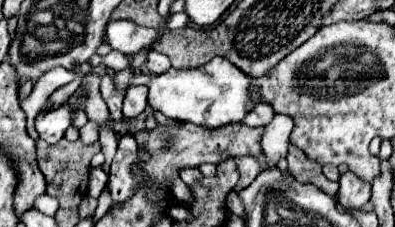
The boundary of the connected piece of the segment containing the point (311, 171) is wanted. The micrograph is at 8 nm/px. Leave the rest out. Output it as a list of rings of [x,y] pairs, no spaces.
[[[289,143],[289,151],[287,151],[288,170],[295,175],[299,181],[311,181],[315,183],[319,189],[323,189],[329,195],[337,195],[337,185],[331,183],[327,177],[323,177],[321,165],[317,161],[311,161],[297,145]]]

